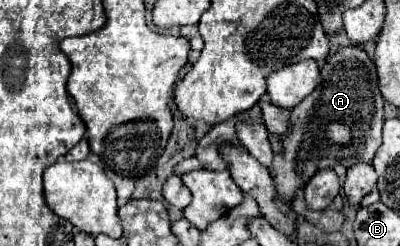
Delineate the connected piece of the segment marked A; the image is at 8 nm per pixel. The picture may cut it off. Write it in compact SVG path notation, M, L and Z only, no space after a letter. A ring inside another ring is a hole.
M355 44L341 48L321 70L321 84L291 112L291 132L281 138L285 152L275 154L275 184L279 196L289 204L297 188L309 182L309 178L323 170L333 168L337 162L351 168L359 162L371 164L375 152L381 146L383 128L383 104L377 70L373 60Z

